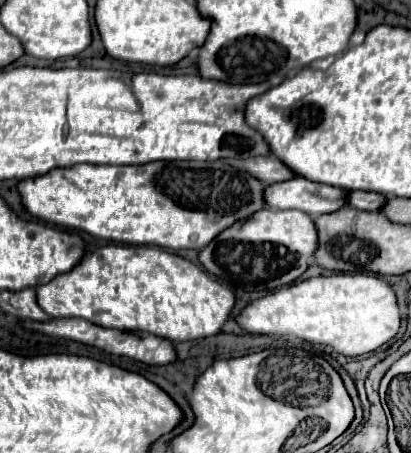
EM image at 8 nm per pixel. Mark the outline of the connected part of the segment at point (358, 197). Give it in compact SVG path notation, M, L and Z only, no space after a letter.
M353 191L349 195L349 205L361 211L377 211L379 207L383 207L385 197L377 195L377 193L365 193L365 191Z

